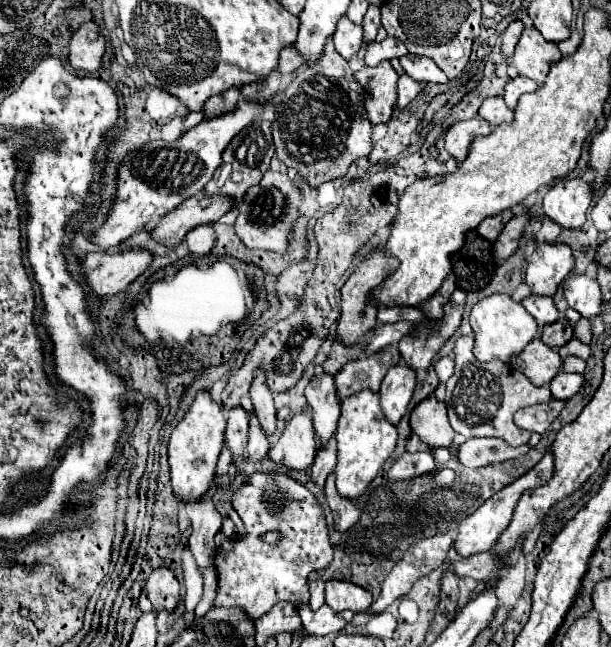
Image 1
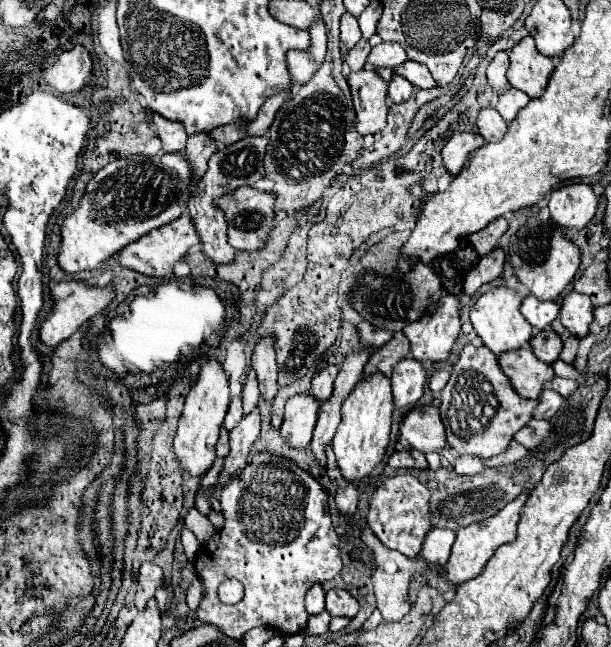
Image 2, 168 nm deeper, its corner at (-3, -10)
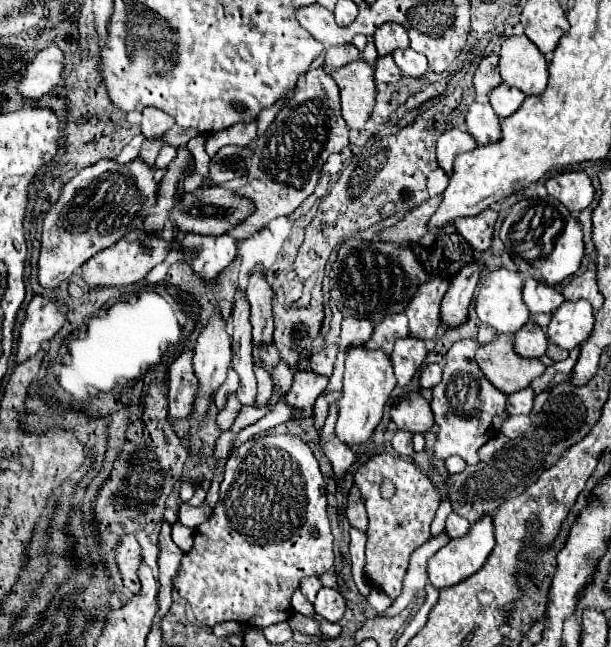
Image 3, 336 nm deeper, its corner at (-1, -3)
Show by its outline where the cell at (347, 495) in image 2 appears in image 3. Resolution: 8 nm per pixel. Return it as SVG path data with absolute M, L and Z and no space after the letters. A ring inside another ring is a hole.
M331 405L329 415L325 419L323 431L321 431L321 449L327 455L327 459L333 465L333 471L339 479L347 475L347 471L355 465L355 453L347 445L343 445L335 435L335 421L337 421L337 405Z

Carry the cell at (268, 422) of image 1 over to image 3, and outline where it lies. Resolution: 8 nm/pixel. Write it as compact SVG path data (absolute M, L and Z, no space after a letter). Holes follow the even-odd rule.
M253 273L245 289L247 301L251 303L251 325L253 325L253 343L267 347L273 343L273 313L271 297L273 289L263 273Z

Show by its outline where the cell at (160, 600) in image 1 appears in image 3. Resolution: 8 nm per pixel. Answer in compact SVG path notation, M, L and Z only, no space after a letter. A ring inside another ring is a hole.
M125 535L117 547L117 565L123 577L123 585L125 589L129 589L131 593L139 593L141 583L137 577L137 569L143 561L141 555L141 545L137 543L137 539L133 535Z

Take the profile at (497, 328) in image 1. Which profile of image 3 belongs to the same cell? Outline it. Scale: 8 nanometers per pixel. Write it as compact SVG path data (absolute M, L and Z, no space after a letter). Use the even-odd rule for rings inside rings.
M505 267L489 273L481 281L479 293L475 299L475 313L477 313L479 321L493 327L497 333L509 333L509 335L517 333L529 321L529 309L525 307L525 303L521 299L521 289L523 289L523 279L519 277L519 273L509 271Z

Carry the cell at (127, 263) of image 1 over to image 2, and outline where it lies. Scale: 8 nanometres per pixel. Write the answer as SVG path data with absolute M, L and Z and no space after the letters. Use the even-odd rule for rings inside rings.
M59 282L49 290L49 294L51 294L51 300L53 300L53 308L39 324L39 340L49 348L55 348L59 342L63 342L71 334L75 334L95 314L103 312L115 296L111 284L107 284L103 288L95 288L95 286L89 286L85 282Z

